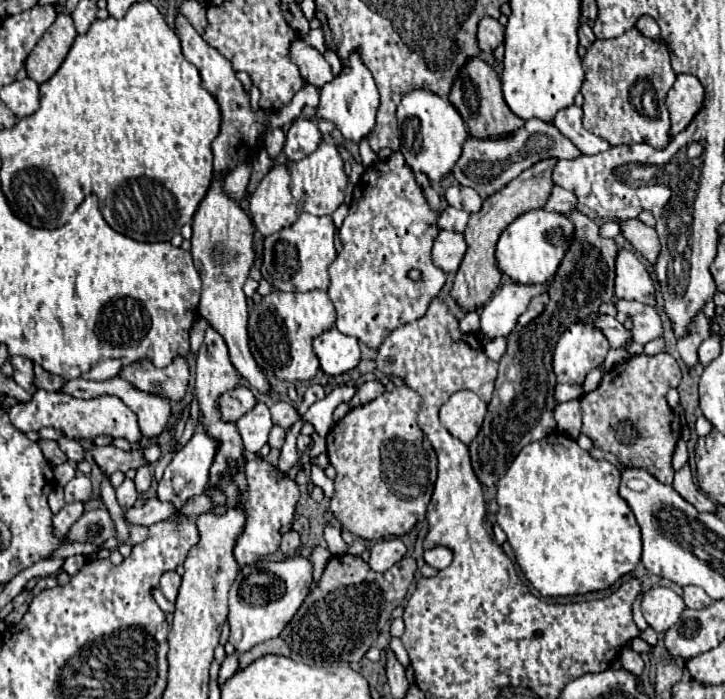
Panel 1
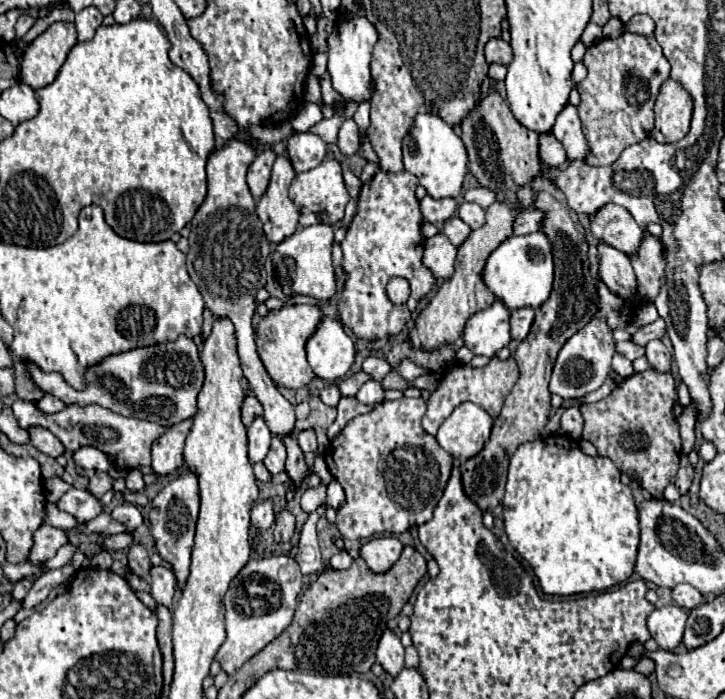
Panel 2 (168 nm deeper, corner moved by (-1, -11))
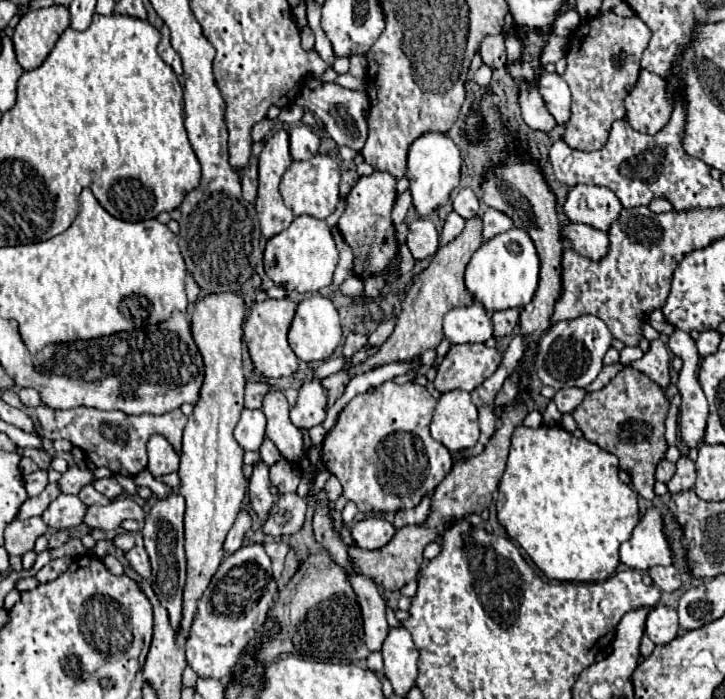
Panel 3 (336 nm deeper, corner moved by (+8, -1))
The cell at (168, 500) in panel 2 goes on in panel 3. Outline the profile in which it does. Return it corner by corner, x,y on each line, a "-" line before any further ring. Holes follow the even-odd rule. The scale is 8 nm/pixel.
171,494
165,500
157,500
147,514
145,526
141,530
145,538
145,550
151,560
151,586
161,606
167,608
171,628
179,638
179,622
181,622
181,606
183,606
183,586
185,586
185,550
183,550
183,512
185,502
183,496

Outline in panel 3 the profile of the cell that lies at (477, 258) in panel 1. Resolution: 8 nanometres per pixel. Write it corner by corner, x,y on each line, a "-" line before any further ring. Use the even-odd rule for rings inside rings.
477,216
477,218
467,220
465,230
453,242
449,242
447,246
437,250
431,264
419,274
419,278
413,282
411,290
407,292
407,296
403,300
403,310
397,316
397,326
395,326
393,334
387,338
387,342
381,346
381,350
375,356
367,358
363,364
351,366
349,370
341,370
337,374
323,378
323,386
329,392
329,404
333,404
337,398
341,398
341,394
345,392
345,386
349,384
349,380
353,376
369,372
369,370
383,366
383,364
419,358
425,350
439,346
439,342
443,340
443,332
441,332
443,316
455,306
473,304
473,296
467,292
467,288
463,284
463,272
465,272
465,266
471,260
473,252
481,246
481,242
483,242
481,240
481,218

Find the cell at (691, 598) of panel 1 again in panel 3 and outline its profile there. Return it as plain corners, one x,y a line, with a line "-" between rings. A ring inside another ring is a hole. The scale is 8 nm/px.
653,566
649,568
649,576
663,592
675,592
681,586
679,572
673,566

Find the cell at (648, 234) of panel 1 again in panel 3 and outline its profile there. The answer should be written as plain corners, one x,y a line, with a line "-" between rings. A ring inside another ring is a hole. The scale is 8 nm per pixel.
575,184
567,192
563,212
571,222
583,222
607,232
607,226
619,218
621,210
619,198
605,186
-
591,194
591,196
589,196

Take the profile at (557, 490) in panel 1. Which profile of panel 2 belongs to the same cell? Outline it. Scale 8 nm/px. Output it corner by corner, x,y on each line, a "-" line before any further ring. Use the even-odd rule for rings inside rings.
548,436
538,442
522,444
510,460
502,508
510,544
532,566
544,594
572,596
604,592
632,576
640,544
638,508
632,492
620,482
620,470
612,460
582,454
576,440

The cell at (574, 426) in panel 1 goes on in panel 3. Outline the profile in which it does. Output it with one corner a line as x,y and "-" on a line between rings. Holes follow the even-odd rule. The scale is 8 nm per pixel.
565,388
565,390
557,390
553,402
557,404
557,408
559,408
561,414
563,412
573,412
581,404
581,400
585,398
585,394
587,392
583,388

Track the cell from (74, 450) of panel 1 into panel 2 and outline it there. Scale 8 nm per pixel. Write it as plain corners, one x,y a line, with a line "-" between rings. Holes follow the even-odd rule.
30,428
28,432
30,432
32,446
36,446
40,452
44,452
44,454
48,454
52,458
58,458
58,456
64,454
62,442
52,432
48,432
44,428

